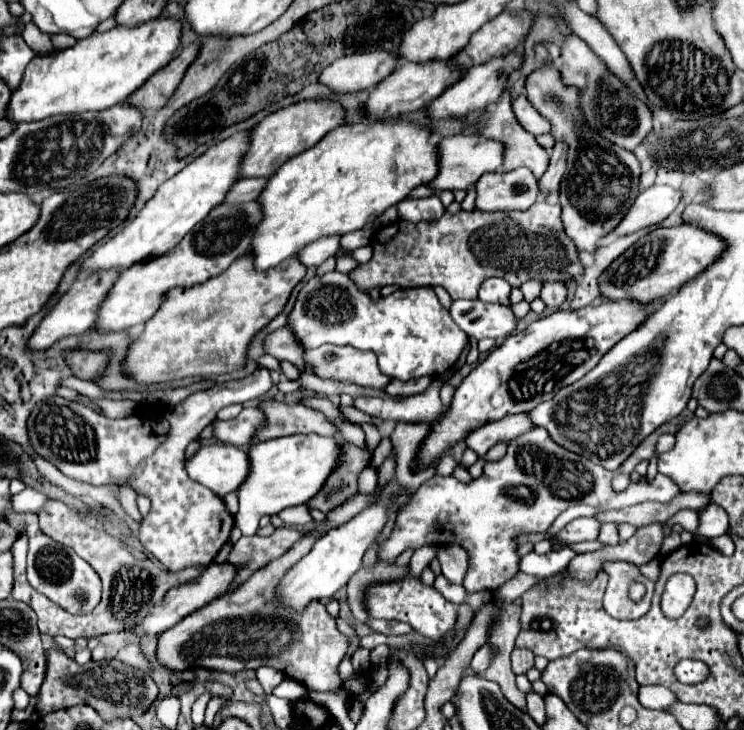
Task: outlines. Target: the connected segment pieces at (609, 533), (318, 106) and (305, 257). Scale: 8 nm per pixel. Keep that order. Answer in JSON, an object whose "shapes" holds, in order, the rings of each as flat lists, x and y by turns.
{"shapes":[[[602,524,600,526,600,534,598,534,598,542,602,542,604,546,614,546,618,544,618,532,616,532,616,524]],[[306,100,306,102,298,102,298,104,292,104,292,106,286,106,268,114,250,132,250,148,242,156,238,180,242,178,242,174,244,178,250,178,250,176,268,178,274,172,274,168,282,166,288,158,318,144,322,136,338,128,342,122,344,122,342,106,336,102,328,102,328,100]],[[328,236,322,240,316,240,314,244,308,244,302,252,296,254,296,258,306,266,306,268,318,268,326,258,334,256,340,246,340,236]]]}

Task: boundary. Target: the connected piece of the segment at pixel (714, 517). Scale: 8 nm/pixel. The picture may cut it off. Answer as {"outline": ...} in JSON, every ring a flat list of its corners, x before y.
{"outline":[[710,502,710,508,700,514,700,534,704,538,716,538,728,532,728,516,722,508]]}

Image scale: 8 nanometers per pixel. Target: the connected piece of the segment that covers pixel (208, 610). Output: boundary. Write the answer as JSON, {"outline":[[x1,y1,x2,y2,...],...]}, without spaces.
{"outline":[[314,528,310,534,298,540,290,552,256,570,230,596,226,594,206,604,204,608,188,614,176,626,164,630,156,648,160,666,170,672,206,668,230,674,246,668,258,670,260,666,272,666,288,678,298,680,308,690,338,692,344,686,338,666,350,646,350,640,338,630,336,618,332,618,326,612,326,606,320,602,312,602,302,614,282,608,274,602,274,588,278,586,284,572,304,554,308,554,322,534,322,528]]}

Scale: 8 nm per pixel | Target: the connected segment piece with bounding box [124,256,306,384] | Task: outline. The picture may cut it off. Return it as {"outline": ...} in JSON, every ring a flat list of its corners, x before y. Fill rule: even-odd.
{"outline":[[242,256,222,274,194,288,170,290,162,298,158,312,146,322,142,336,130,344,124,356,124,374,138,384,164,384,194,376,210,380,218,374,232,374,246,368,250,342,284,310,304,274,306,268,294,256,270,272,256,272,250,256],[208,352,220,354,222,360,200,364,198,358,204,358]]}

